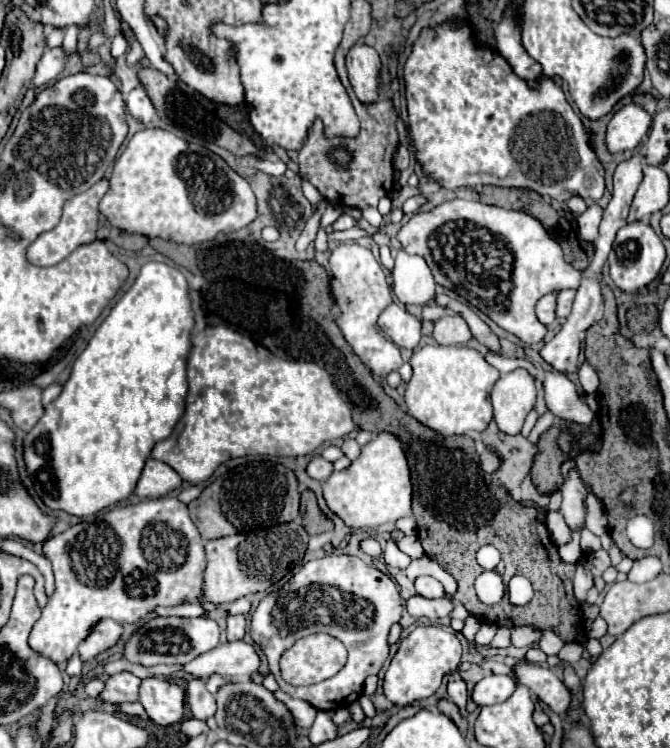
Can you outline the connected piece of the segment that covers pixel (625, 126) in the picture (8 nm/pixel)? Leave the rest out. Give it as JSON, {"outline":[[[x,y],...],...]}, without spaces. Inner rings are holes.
{"outline":[[[625,105],[619,109],[607,125],[605,145],[609,153],[633,151],[643,137],[647,135],[651,125],[651,115],[639,105]]]}

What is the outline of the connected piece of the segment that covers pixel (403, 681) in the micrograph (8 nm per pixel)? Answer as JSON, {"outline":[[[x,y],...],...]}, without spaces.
{"outline":[[[421,625],[401,641],[399,651],[391,659],[391,665],[383,677],[383,693],[397,707],[427,699],[439,689],[443,675],[455,671],[459,663],[461,641],[455,637],[453,629],[443,625]]]}

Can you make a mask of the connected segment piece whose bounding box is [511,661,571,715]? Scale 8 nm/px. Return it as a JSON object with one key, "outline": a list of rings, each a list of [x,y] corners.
{"outline":[[[517,663],[511,667],[513,677],[517,683],[523,683],[531,689],[535,697],[539,697],[545,705],[549,705],[555,713],[565,715],[565,709],[569,709],[571,697],[565,685],[557,679],[557,675],[543,667],[543,665],[531,665],[531,663]]]}

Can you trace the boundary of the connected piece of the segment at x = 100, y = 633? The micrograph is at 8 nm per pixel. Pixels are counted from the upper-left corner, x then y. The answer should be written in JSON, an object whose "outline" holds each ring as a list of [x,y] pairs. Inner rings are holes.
{"outline":[[[111,619],[101,621],[101,623],[91,631],[91,635],[87,637],[87,641],[81,643],[81,647],[79,647],[79,657],[81,657],[81,661],[83,661],[83,663],[95,661],[95,657],[101,655],[101,653],[105,653],[107,649],[111,649],[111,647],[119,641],[121,635],[123,635],[123,627],[121,627],[121,625],[117,625],[117,623],[111,621]]]}

